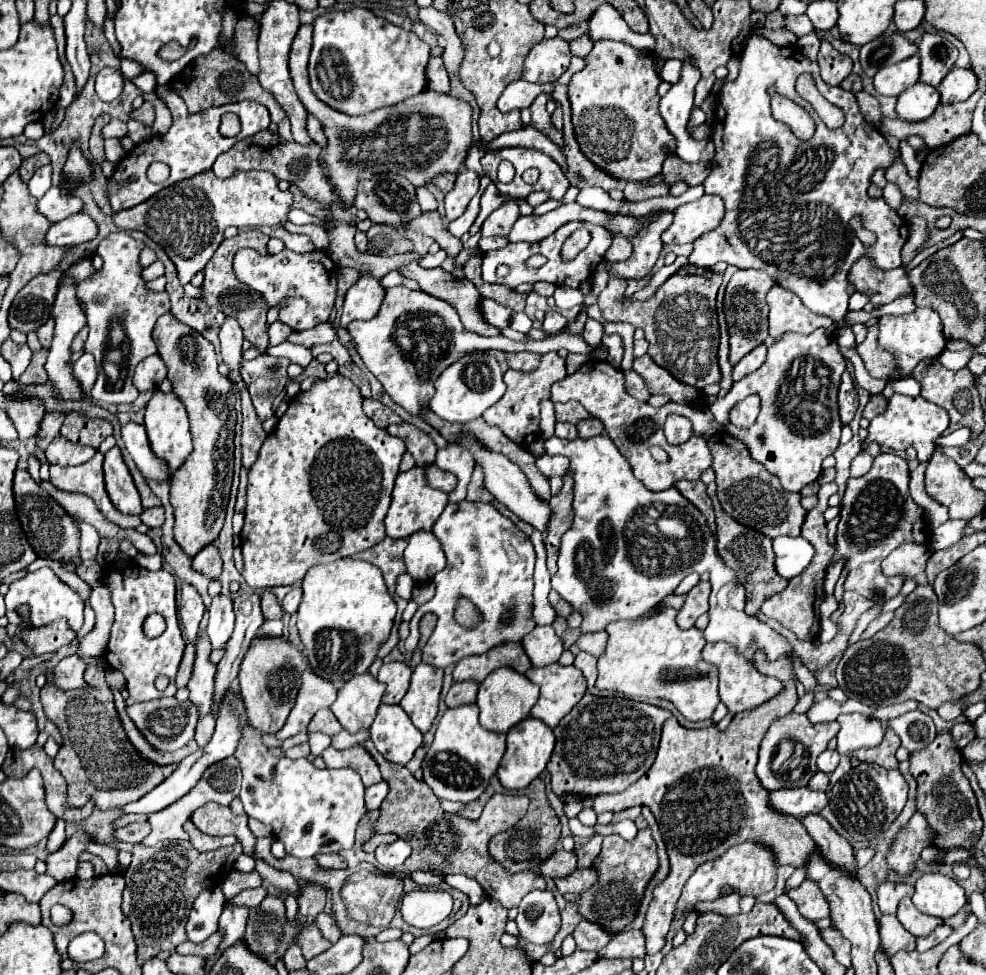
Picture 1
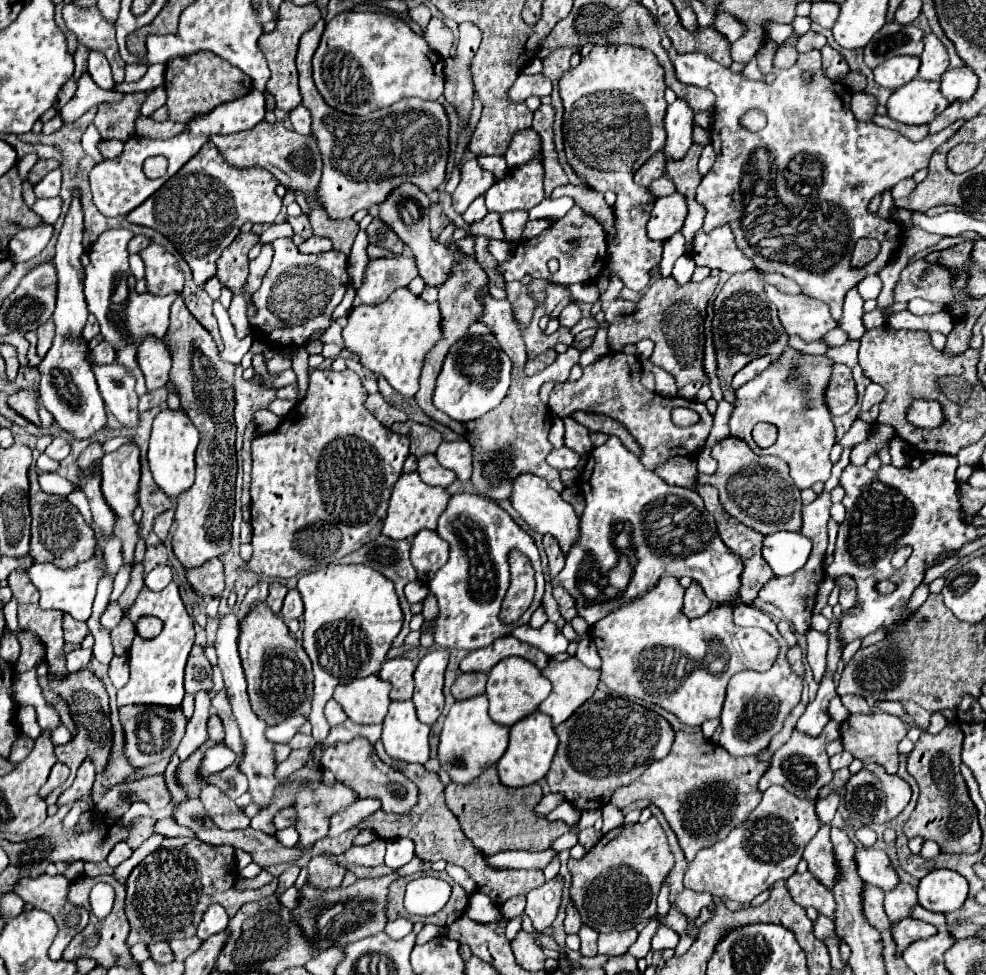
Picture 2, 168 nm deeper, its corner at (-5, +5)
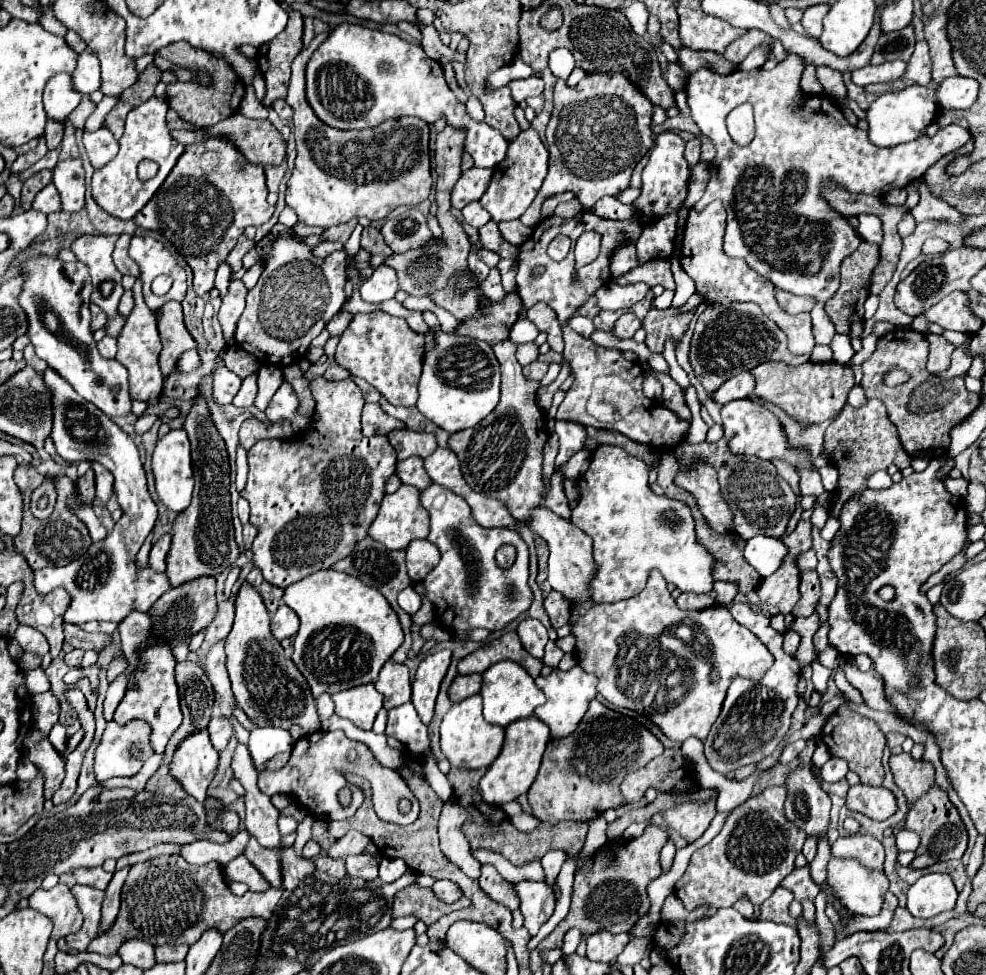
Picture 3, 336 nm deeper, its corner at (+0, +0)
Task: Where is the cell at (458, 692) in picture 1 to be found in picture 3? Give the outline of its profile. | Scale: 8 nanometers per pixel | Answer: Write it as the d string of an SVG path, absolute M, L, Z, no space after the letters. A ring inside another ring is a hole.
M458 675L452 685L450 685L450 701L452 703L460 703L462 699L470 697L470 695L476 695L480 693L480 687L482 687L482 675Z

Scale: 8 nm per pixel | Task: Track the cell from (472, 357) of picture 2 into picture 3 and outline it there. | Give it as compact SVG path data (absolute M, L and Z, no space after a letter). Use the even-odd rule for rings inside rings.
M422 313L424 321L434 329L436 345L424 355L424 367L418 381L418 411L434 425L448 433L456 433L480 423L500 399L500 365L486 341L472 337L448 335L440 329L432 313ZM484 389L484 391L480 391Z

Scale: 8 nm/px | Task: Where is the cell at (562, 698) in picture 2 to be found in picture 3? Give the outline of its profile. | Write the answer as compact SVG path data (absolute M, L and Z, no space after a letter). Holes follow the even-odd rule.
M578 665L572 667L570 671L552 671L548 677L538 677L536 679L536 685L542 689L542 693L546 695L546 703L542 707L536 707L534 715L538 719L542 719L548 727L550 727L550 735L554 739L558 737L566 737L570 735L578 723L582 721L582 717L586 715L588 711L588 705L590 701L598 695L596 691L596 683L598 683L598 677L594 677L592 673L586 673L584 669L580 669Z

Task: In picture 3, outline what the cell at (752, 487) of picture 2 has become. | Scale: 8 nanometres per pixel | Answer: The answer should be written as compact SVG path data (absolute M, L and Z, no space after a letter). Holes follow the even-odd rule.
M722 437L716 443L680 443L678 449L674 451L676 457L680 455L680 463L686 467L690 459L700 459L708 461L716 471L718 471L718 481L722 489L722 497L730 505L734 513L734 531L742 539L750 539L754 535L768 535L768 537L782 537L786 523L794 511L796 505L796 495L792 487L780 477L780 487L778 487L778 473L776 467L770 461L762 461L758 457L742 457L730 453L726 439Z

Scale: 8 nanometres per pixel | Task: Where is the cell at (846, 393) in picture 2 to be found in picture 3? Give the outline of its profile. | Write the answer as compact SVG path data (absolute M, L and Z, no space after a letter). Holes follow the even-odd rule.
M766 361L754 367L752 377L756 379L754 397L764 399L780 407L786 415L794 417L800 425L816 425L826 419L836 417L846 405L846 397L854 387L854 373L848 365L840 365L834 361L828 363L802 363L790 367L778 361Z

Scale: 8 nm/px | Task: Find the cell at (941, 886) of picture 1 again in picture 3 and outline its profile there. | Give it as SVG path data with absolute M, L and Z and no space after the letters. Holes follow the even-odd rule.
M930 873L920 877L908 889L906 909L920 919L930 919L938 913L954 909L958 891L952 883L952 877L946 873Z

